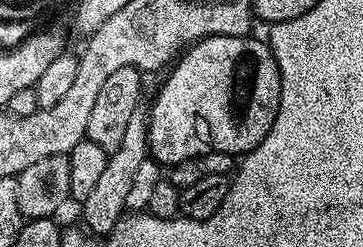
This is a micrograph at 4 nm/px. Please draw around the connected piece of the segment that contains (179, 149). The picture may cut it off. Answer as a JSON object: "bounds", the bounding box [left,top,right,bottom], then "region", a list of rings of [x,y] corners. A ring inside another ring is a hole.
{"bounds":[146,34,279,166],"region":[[[212,34],[204,36],[202,40],[196,40],[194,44],[190,45],[174,61],[171,73],[167,76],[167,81],[159,88],[159,93],[155,96],[155,101],[151,104],[151,112],[146,113],[147,117],[147,150],[150,159],[154,160],[160,166],[170,166],[173,164],[180,164],[186,160],[196,159],[197,154],[204,152],[230,152],[232,154],[246,154],[254,150],[265,138],[265,134],[269,134],[269,130],[273,126],[273,118],[279,109],[279,67],[271,53],[270,43],[259,40],[254,40],[254,35],[248,34],[246,36],[220,36]]]}

